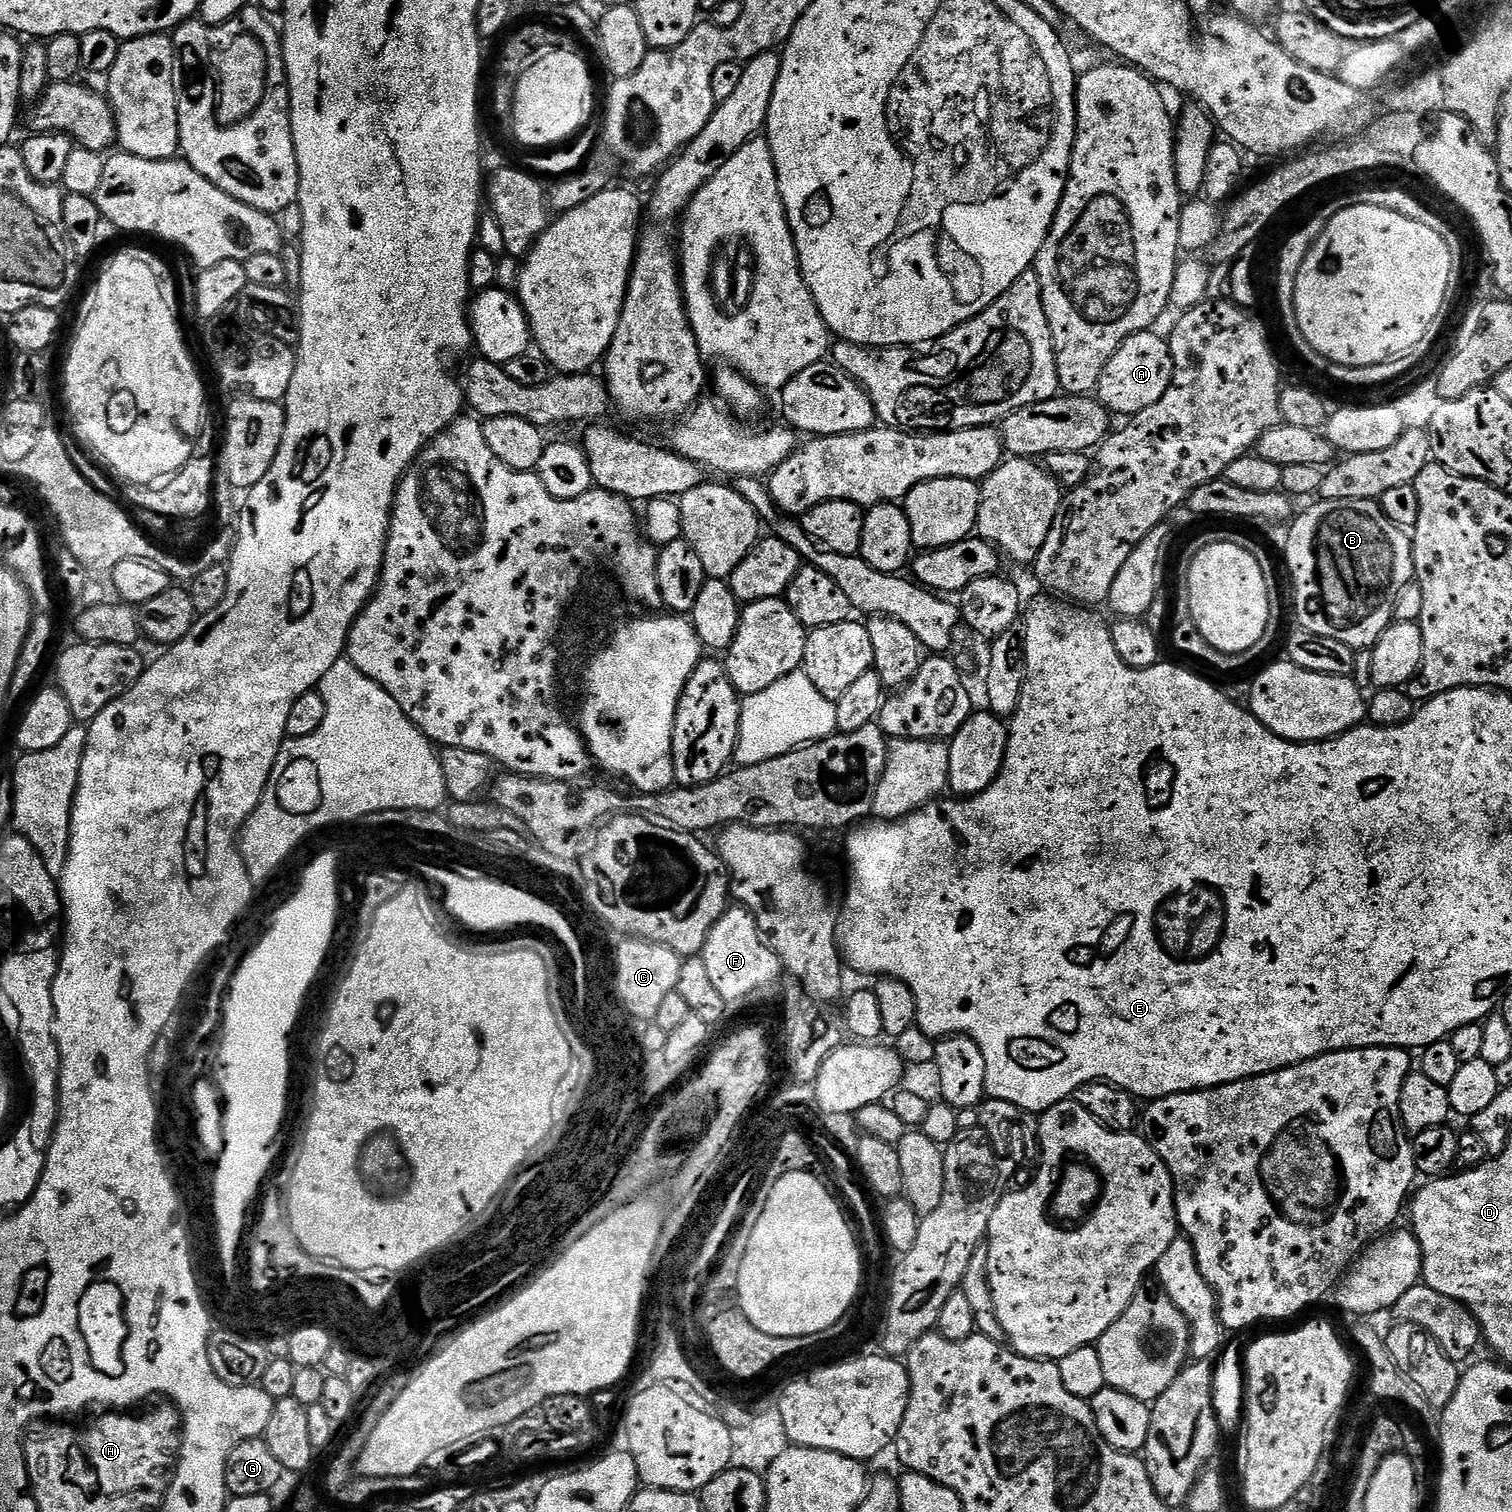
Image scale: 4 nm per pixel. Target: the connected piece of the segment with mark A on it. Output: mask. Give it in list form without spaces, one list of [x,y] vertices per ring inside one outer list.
[[[1148,329],[1126,337],[1123,346],[1112,355],[1110,362],[1103,368],[1096,396],[1111,413],[1136,415],[1158,402],[1169,389],[1173,380],[1173,356],[1170,354],[1167,339],[1155,332]]]

